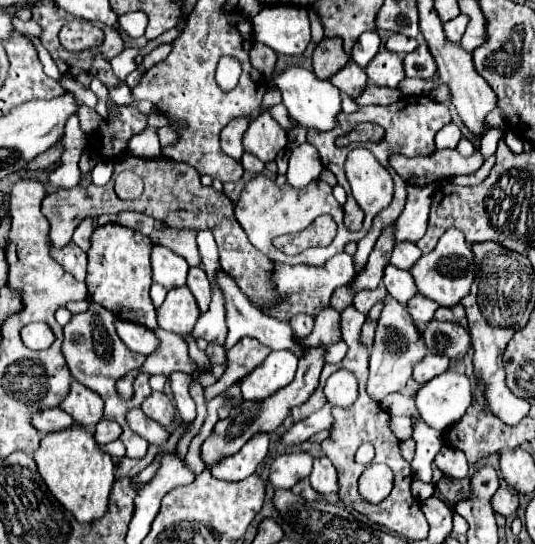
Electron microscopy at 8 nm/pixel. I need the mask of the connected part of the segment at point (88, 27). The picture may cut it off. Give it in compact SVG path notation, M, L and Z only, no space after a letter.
M77 19L61 29L59 39L69 51L83 51L99 47L99 43L103 43L103 31L89 21Z

